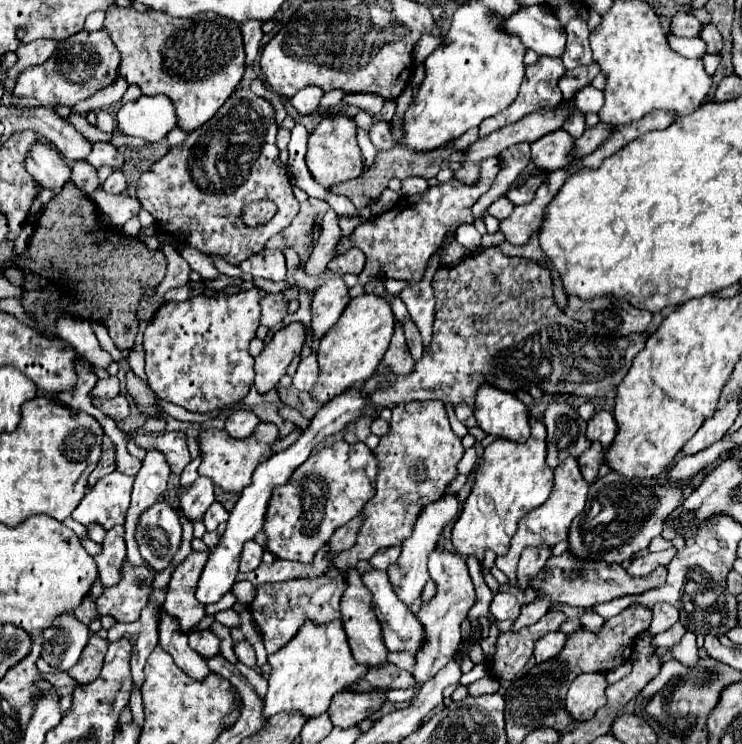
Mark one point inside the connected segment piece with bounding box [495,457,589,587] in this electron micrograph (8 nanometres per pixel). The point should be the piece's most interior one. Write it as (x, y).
(549, 523)

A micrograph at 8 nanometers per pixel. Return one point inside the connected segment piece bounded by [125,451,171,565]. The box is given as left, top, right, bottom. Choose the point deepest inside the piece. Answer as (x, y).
(151, 480)

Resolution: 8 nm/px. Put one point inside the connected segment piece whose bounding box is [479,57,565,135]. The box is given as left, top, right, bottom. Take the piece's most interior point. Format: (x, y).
(539, 89)

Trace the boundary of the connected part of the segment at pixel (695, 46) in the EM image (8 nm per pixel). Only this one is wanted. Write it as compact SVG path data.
M667 35L667 45L677 51L683 57L697 57L701 59L705 55L705 41L701 37L693 37L693 39L685 39L685 37L677 37L677 35Z

